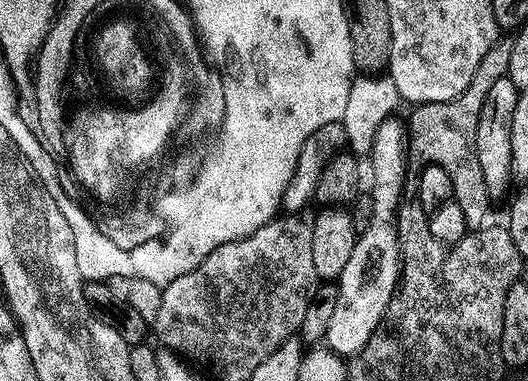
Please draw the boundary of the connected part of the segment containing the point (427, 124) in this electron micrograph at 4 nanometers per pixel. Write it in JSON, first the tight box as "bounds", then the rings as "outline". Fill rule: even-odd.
{"bounds":[399,40,512,230],"outline":[[[509,40],[496,41],[488,54],[483,57],[472,82],[457,98],[449,102],[425,103],[416,105],[410,118],[407,118],[408,136],[415,140],[415,148],[427,156],[425,160],[415,160],[415,148],[408,151],[407,181],[404,184],[403,199],[400,201],[399,212],[419,212],[419,216],[429,216],[416,198],[415,182],[419,180],[421,170],[427,165],[441,166],[449,174],[453,182],[451,199],[461,206],[465,214],[468,229],[478,230],[484,227],[487,211],[493,207],[491,195],[485,190],[485,177],[481,175],[481,162],[477,162],[476,130],[480,121],[485,97],[493,87],[493,82],[507,74],[512,44]],[[419,132],[419,136],[415,136]]]}

